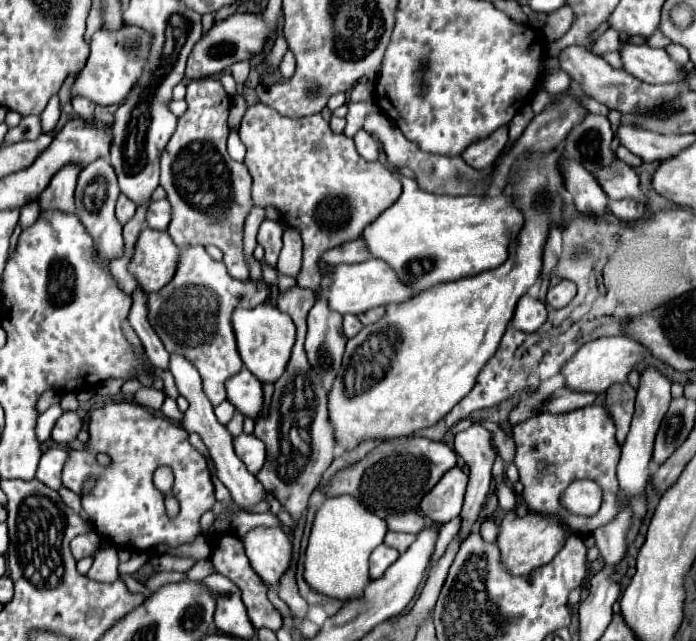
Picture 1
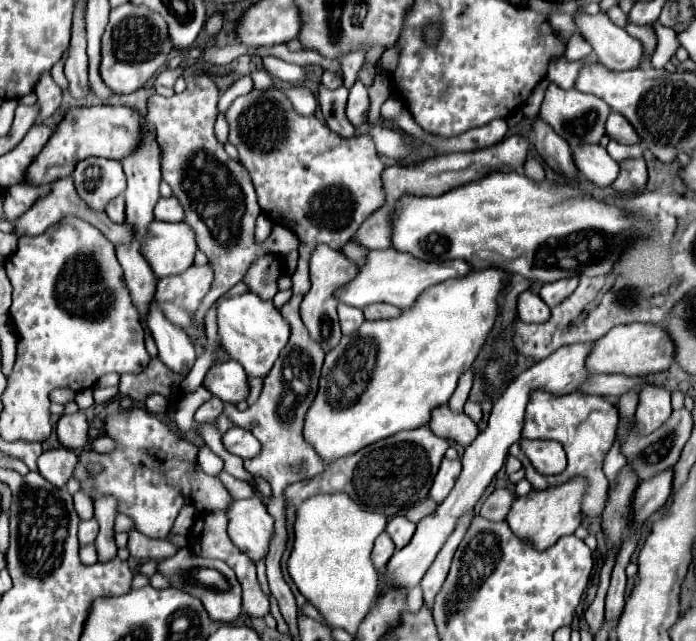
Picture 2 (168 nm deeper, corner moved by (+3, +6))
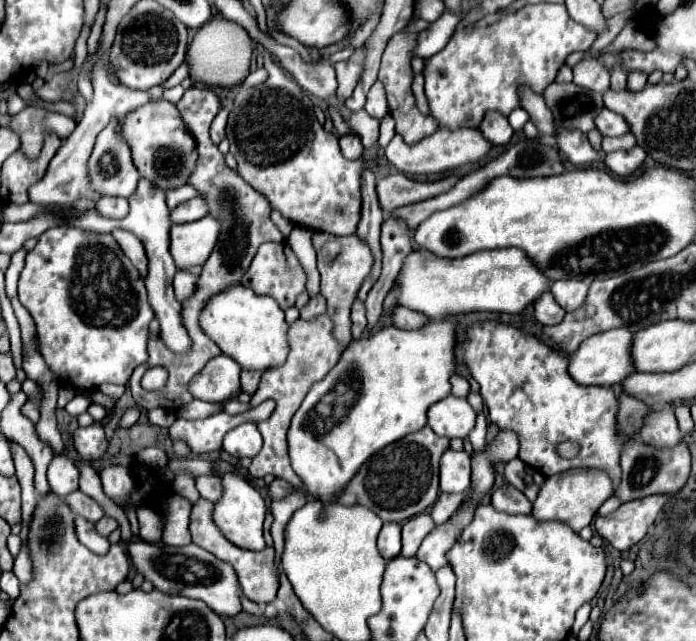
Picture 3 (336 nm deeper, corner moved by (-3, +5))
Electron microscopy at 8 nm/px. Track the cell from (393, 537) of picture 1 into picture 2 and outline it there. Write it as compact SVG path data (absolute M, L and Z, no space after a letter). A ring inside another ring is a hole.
M397 514L387 522L387 532L389 532L391 540L395 542L395 546L403 548L409 544L409 540L415 534L415 522L407 520L403 514Z

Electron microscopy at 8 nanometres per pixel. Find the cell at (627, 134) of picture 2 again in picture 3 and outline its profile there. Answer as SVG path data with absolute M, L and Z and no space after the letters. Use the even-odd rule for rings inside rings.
M603 109L597 115L597 129L605 137L621 137L621 135L629 133L629 125L625 125L625 119L619 113L613 113L609 109Z

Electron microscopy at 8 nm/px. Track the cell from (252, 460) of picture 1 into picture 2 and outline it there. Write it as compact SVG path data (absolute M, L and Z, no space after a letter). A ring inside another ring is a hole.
M233 426L223 434L223 446L227 448L227 452L241 456L243 460L253 458L255 454L259 454L259 448L261 448L259 440L251 432L239 426Z

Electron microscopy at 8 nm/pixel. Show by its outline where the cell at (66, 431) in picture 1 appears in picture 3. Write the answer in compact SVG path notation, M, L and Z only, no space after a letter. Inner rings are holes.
M99 423L89 427L79 427L73 433L73 445L83 459L101 459L107 449L107 439Z

